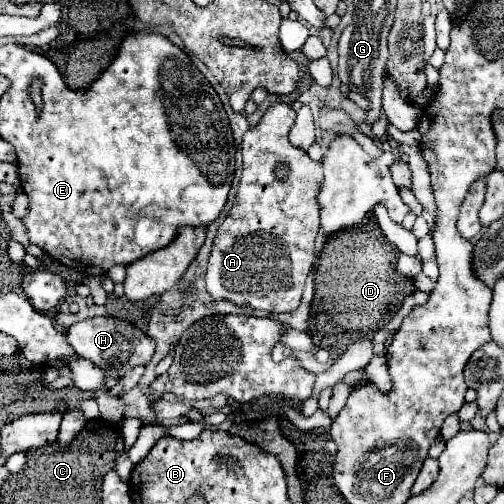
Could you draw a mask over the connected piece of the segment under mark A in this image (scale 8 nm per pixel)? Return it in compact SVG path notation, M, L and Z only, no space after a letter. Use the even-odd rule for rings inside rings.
M274 102L266 110L262 122L250 128L242 138L244 168L240 188L236 194L236 204L230 208L228 216L218 226L208 260L206 284L208 292L214 298L224 298L238 306L262 308L268 312L292 312L300 304L304 280L312 268L314 240L320 228L320 206L316 196L322 186L322 164L312 162L304 150L288 142L294 118L296 112L288 104ZM280 162L288 164L288 176L284 180L276 176L276 166Z

